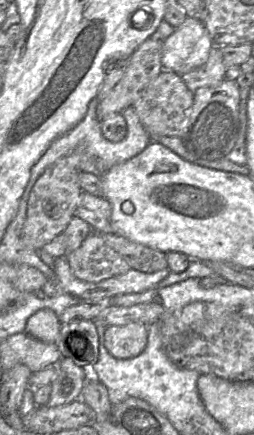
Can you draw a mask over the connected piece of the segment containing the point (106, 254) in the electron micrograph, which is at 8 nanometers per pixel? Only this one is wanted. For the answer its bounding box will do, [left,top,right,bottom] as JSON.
[66,231,131,282]

